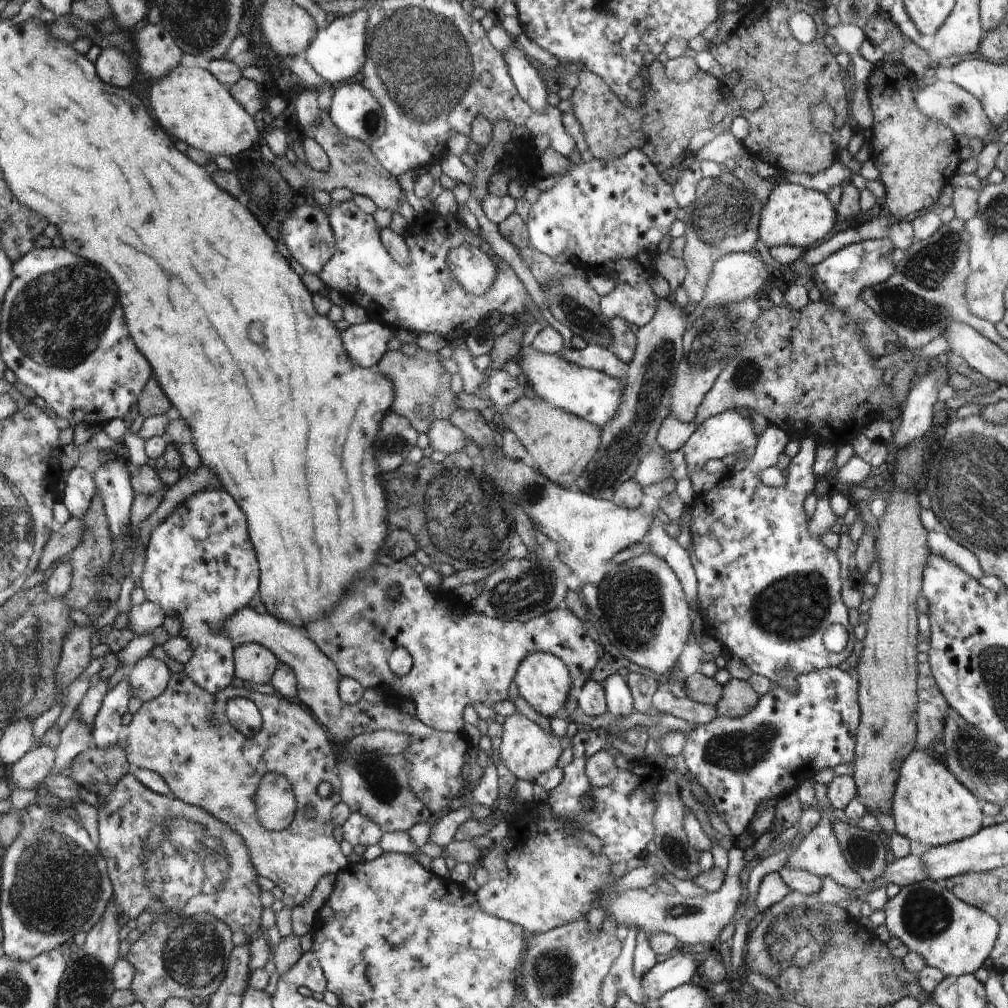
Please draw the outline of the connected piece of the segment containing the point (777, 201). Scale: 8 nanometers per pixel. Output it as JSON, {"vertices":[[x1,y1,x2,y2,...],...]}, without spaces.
{"vertices":[[779,180,769,195,768,202,762,207,759,220,759,239,772,248,773,246,792,245,808,248,828,236,836,224,836,214,832,203,825,194,788,181]]}

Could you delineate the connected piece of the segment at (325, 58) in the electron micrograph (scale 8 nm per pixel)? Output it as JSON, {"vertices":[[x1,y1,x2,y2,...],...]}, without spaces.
{"vertices":[[362,8,354,14,336,15,330,19,330,24,316,32,314,40,308,46,304,57,312,66,312,70,323,78,326,85,350,80,363,69,367,62,367,20,368,9]]}

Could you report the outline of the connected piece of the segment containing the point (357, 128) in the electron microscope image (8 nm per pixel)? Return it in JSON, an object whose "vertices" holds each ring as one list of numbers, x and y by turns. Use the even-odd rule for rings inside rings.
{"vertices":[[361,83,342,85,336,89,328,114,344,136,364,144,378,140,387,130,383,107]]}

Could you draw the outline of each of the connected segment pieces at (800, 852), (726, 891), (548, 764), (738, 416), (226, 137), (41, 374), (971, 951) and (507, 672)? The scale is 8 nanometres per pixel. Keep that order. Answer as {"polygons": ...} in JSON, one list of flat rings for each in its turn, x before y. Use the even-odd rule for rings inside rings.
{"polygons":[[[821,817,817,826,803,837,798,846,792,848,785,866,802,868,821,878,830,876,838,884,854,890,864,889,866,886,864,879,844,860,832,832,832,824,826,817]],[[731,848,728,850,729,864,725,872,724,884,720,890,706,894,706,896,684,897,679,892,664,894,658,890,650,894,642,888,628,888,624,892,616,892,612,898,606,898,604,908,606,916,614,916,617,924,624,924,627,928,644,932,647,936,656,934,672,934,678,938,680,946,694,947,696,944,712,944,720,936,722,928,732,922,734,912,738,911,738,900,742,900,745,879,744,868,747,860,744,849]],[[517,711,505,718,503,723,502,743,500,744,500,756,506,768,516,776,518,780,528,780,534,783,542,772,548,772,556,766,564,747,565,739,555,736,552,732,542,730,536,722,529,719,524,712]],[[726,410,723,413,716,414,715,417,707,418,702,422,694,434,686,440,686,444,681,448,684,452,687,471,696,472,702,470,708,460,714,458,724,458,731,454,752,452,756,448,756,434,752,430,752,424,746,420,747,413,736,410]],[[178,66,164,80,151,84,151,106,160,124,190,147,205,150,215,156,238,156,256,142,254,120,214,73,200,67]],[[52,246,35,248,32,252,26,254,23,260,14,263,14,274,12,288,10,288,6,302,4,302,1,346,4,360,6,360,9,368,15,372,17,378,30,386,30,388,33,388,60,418,68,420,73,427,79,424,84,426,84,423,105,427,113,419,121,418,124,420,124,418,130,418,132,408,142,400,144,390,146,390,148,382,152,380,155,370,143,350,136,346,136,342,134,342,134,338,130,334,130,328,128,328,128,322,126,322,126,314,124,314,124,308,122,308,122,300,120,300,120,288,114,282,114,278,102,266,94,266,90,260,76,256,76,254,68,252,66,248,58,250,58,248,52,248]],[[926,879,903,886,894,898,887,901,883,911,889,932,905,944,909,952,920,954,928,966,938,968,945,975,973,975,986,962,999,936,999,922,992,915,956,898,952,891,938,884,936,880]],[[399,560,394,562,394,565,391,566,378,566,378,564,372,566,372,576,370,576,370,580,364,579,362,584,358,584,358,590,346,592,330,616,322,616,322,618,318,618,316,622,308,622,308,624,306,624,305,634,309,638,312,638,312,642,314,642,316,646,336,664,342,677,354,678,354,680,360,682,364,688,376,688,378,691,381,690,384,693,389,693,389,695,392,694,394,697,398,697,398,700,410,698,410,700,416,704,415,716,418,720,421,720,426,726,435,727,436,730,448,732,461,732,463,728,465,728,463,725,462,714,464,708,466,708,468,704,470,704,470,706,473,704,483,704,483,706,491,707,494,706,496,702,507,700,509,698,508,688,510,688,510,684,512,684,512,679,515,678,515,674,518,672,520,664,522,664,522,661,528,654,543,652,556,655,564,662,568,670,576,675,590,672,590,670,596,666,596,662,598,662,598,651,596,644,594,644,594,640,586,634,586,630,584,630,584,626,582,626,580,619,564,606,556,608,552,610,552,612,542,614,528,622,504,622,503,619,492,618,486,614,479,613,478,611,470,612,468,608,469,606,467,604,461,603,456,593,445,592,442,589,433,591,432,588,424,585,424,582,420,579,420,575,416,573,412,567,406,564,404,560],[391,587,394,587,396,592,398,592,396,596,390,596],[399,647,406,648,412,657,412,667,410,671,406,676,400,676,400,678,398,678,396,674,392,674,392,672,388,670,388,664,386,664,391,653]]]}

